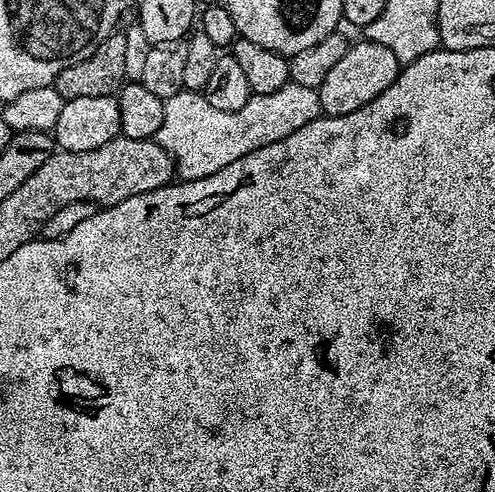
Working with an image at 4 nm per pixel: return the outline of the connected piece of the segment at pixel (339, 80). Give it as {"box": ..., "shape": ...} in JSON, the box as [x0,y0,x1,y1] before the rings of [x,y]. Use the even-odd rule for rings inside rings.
{"box":[318,42,402,116],"shape":[[[353,42],[349,46],[348,52],[330,69],[330,73],[326,73],[326,81],[322,81],[318,88],[320,109],[325,116],[345,115],[362,109],[370,101],[374,101],[378,93],[390,89],[390,85],[394,85],[394,81],[400,75],[402,65],[398,57],[394,57],[394,53],[386,49],[386,45],[359,42]]]}

